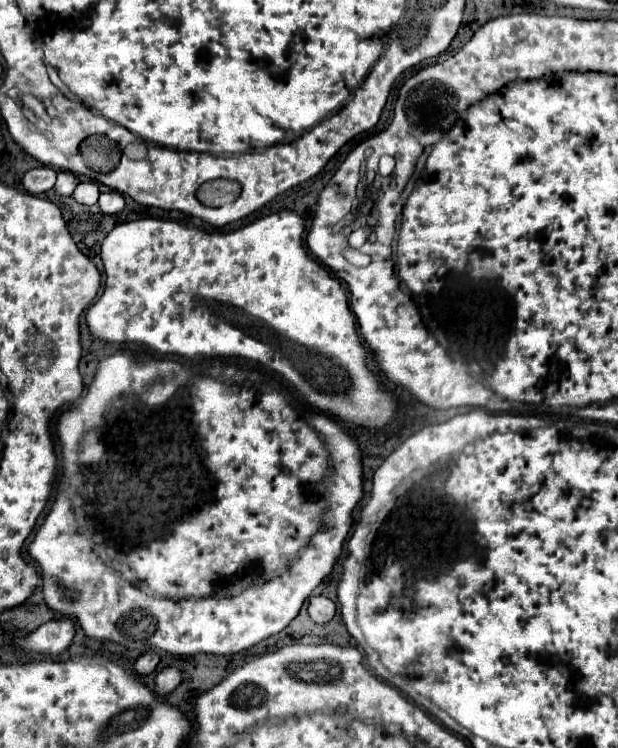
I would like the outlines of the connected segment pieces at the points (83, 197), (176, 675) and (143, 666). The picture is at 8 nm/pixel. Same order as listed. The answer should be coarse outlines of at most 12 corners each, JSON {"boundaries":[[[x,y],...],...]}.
{"boundaries":[[[80,182],[74,200],[86,206],[98,202],[98,184]],[[164,668],[156,676],[154,692],[170,694],[182,680],[180,670]],[[152,652],[134,662],[134,670],[140,676],[154,672],[158,656]]]}

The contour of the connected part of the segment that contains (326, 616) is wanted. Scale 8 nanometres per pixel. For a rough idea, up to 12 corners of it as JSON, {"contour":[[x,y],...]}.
{"contour":[[324,596],[310,598],[308,614],[326,624],[334,618],[336,606]]}

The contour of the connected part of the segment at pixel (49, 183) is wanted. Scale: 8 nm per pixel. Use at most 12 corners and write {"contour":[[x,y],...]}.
{"contour":[[48,166],[28,170],[21,185],[30,194],[48,192],[56,170]]}

